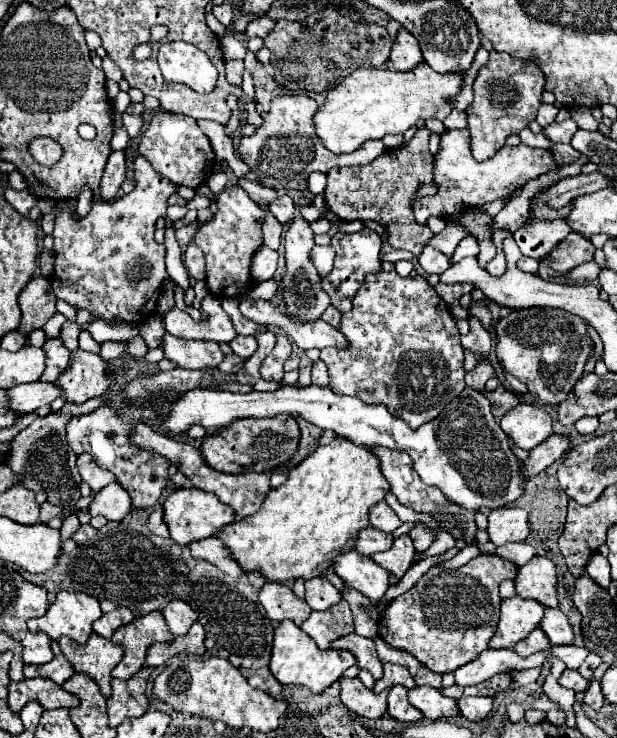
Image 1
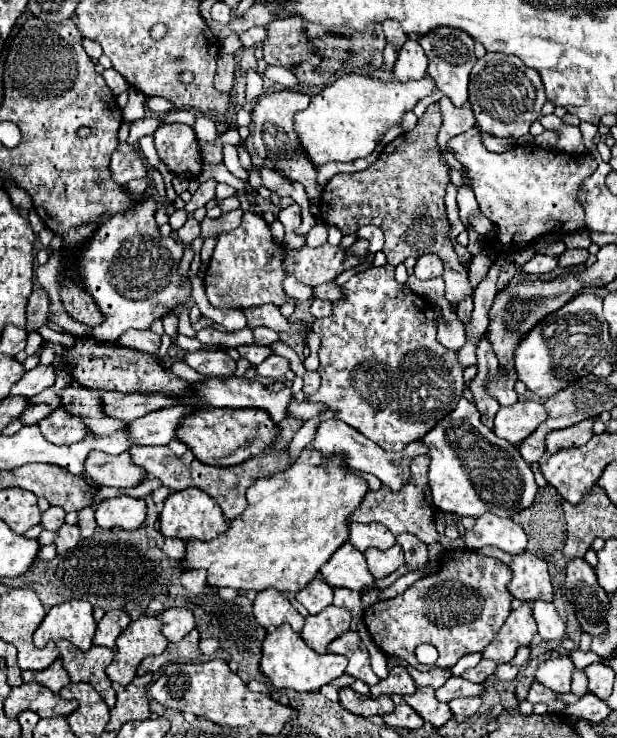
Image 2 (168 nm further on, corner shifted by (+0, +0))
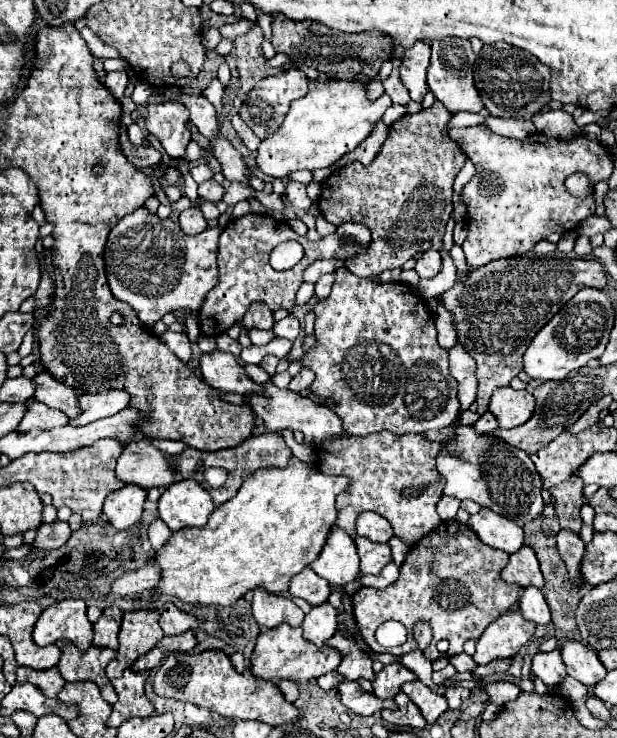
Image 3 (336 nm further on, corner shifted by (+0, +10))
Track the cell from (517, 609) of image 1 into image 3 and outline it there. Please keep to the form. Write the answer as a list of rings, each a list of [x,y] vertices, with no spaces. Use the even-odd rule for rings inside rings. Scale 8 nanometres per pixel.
[[[519,610],[505,612],[485,628],[483,636],[477,640],[477,652],[473,654],[473,660],[477,664],[489,664],[497,658],[511,658],[533,634],[535,624],[527,622]]]

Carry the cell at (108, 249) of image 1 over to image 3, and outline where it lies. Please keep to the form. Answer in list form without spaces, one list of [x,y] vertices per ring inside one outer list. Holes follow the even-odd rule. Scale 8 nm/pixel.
[[[145,206],[123,216],[113,230],[107,236],[105,244],[105,274],[111,292],[117,300],[131,304],[131,308],[137,312],[137,318],[143,326],[151,328],[155,322],[161,320],[167,312],[177,310],[199,310],[207,292],[217,284],[217,240],[219,240],[221,228],[207,228],[197,236],[185,236],[179,224],[167,222],[157,218],[157,214],[151,214]]]

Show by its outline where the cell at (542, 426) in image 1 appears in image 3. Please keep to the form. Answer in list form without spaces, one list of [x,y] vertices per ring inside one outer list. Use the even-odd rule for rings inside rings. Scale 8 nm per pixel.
[[[499,388],[493,392],[489,410],[495,414],[499,428],[515,428],[525,424],[535,412],[535,396],[527,390]]]

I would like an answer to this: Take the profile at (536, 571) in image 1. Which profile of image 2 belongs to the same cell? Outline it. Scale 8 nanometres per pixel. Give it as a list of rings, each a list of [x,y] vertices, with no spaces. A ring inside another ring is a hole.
[[[480,548],[472,550],[486,556],[495,556],[503,564],[511,568],[511,580],[507,584],[507,590],[523,600],[523,602],[535,602],[535,600],[553,600],[553,586],[547,572],[547,562],[537,558],[535,554],[523,552],[523,554],[503,554],[499,548]]]

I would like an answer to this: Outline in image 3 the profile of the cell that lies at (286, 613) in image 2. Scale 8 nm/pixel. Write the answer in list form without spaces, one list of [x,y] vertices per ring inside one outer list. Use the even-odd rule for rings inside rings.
[[[263,588],[255,590],[253,596],[253,618],[261,628],[275,628],[283,622],[291,626],[301,626],[303,610],[293,604],[293,600],[285,596],[275,596],[271,592],[263,592]]]

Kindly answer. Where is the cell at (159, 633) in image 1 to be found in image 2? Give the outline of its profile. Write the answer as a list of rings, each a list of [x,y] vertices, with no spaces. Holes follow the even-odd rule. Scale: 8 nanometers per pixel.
[[[141,616],[133,620],[127,630],[117,638],[115,660],[107,666],[107,676],[111,682],[127,686],[143,658],[161,654],[167,648],[167,638],[161,634],[161,622],[153,616]]]

